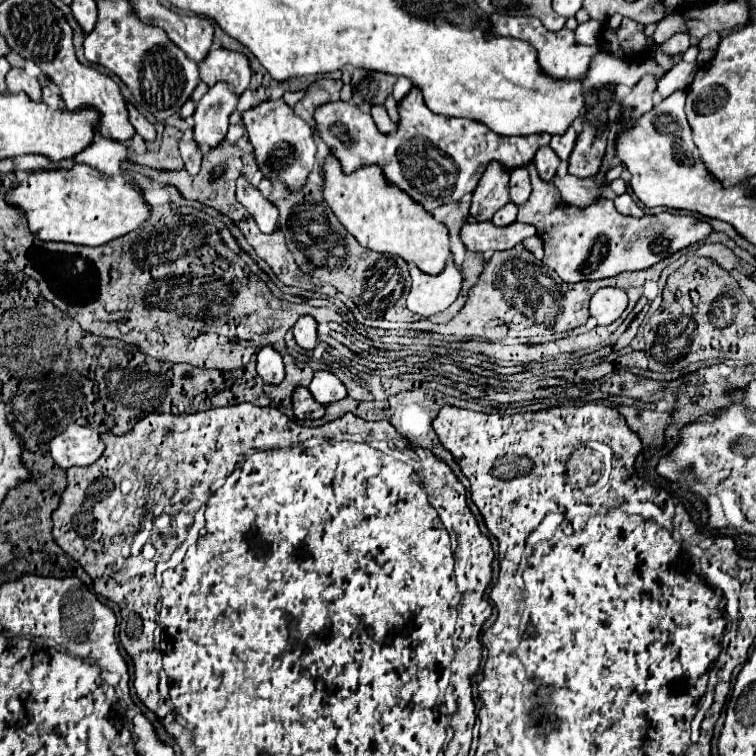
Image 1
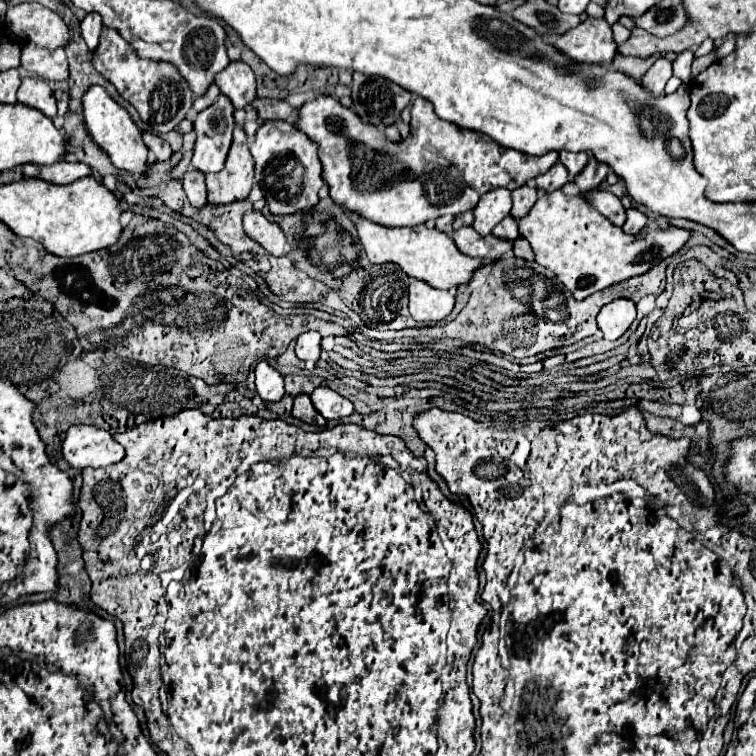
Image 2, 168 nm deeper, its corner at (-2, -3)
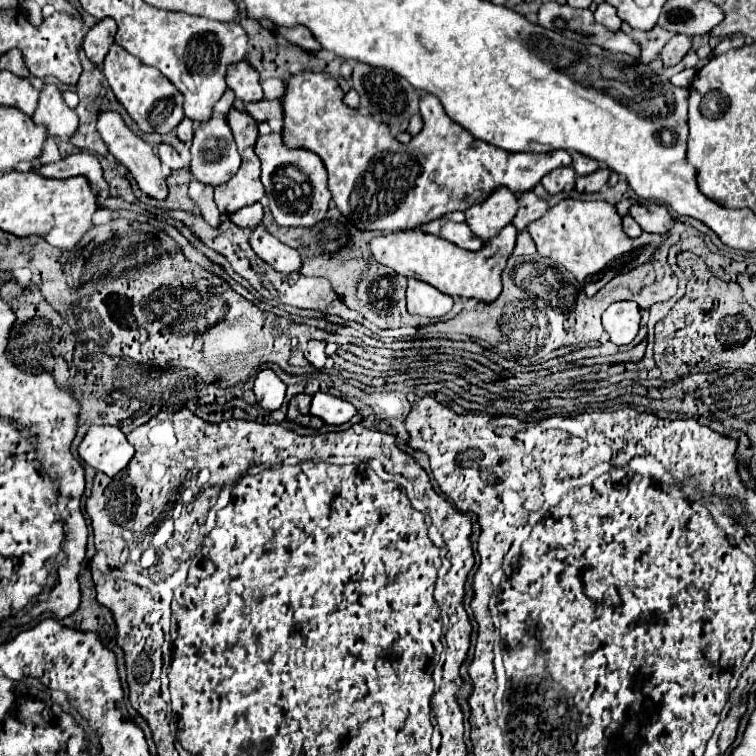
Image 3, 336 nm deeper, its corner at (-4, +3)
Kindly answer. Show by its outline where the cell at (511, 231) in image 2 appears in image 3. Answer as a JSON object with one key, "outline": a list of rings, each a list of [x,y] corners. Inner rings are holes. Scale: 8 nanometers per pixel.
{"outline":[[[506,225],[494,239],[490,239],[480,251],[466,251],[458,245],[442,239],[440,235],[430,235],[422,227],[408,231],[394,231],[386,235],[378,235],[370,241],[372,255],[378,263],[392,267],[396,273],[404,277],[414,277],[430,283],[438,291],[456,297],[476,297],[480,301],[494,301],[502,291],[500,273],[506,265],[508,255],[516,243],[514,225]]]}

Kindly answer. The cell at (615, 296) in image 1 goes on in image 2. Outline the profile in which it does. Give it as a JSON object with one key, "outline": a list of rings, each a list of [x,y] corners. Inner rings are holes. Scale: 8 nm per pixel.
{"outline":[[[626,299],[612,301],[598,313],[598,327],[608,341],[620,339],[636,319],[636,305]]]}

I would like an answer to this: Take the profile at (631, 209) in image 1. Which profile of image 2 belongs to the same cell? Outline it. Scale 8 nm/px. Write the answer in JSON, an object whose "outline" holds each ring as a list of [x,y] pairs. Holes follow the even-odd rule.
{"outline":[[[628,209],[628,219],[626,219],[622,231],[628,235],[638,235],[642,231],[642,227],[646,225],[646,221],[648,221],[648,217],[644,213],[640,213],[638,209]]]}

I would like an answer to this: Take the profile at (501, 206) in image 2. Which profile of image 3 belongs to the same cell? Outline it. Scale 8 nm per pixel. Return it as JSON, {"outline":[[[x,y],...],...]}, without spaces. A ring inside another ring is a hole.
{"outline":[[[498,187],[494,189],[486,201],[472,205],[472,209],[466,209],[466,223],[474,231],[476,237],[482,241],[490,241],[504,225],[512,221],[518,209],[518,197],[504,189]]]}

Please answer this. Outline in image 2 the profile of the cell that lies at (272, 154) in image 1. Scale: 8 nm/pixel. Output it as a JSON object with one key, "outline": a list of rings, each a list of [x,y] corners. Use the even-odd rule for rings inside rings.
{"outline":[[[266,121],[256,131],[250,153],[256,161],[256,183],[260,185],[272,215],[292,215],[318,205],[318,191],[324,185],[318,147],[294,125]]]}

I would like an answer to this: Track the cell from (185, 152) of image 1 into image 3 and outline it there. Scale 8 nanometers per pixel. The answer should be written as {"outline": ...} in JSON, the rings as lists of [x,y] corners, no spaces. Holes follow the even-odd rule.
{"outline":[[[192,181],[192,183],[190,183],[190,197],[192,197],[192,201],[198,205],[202,217],[204,217],[212,227],[216,227],[216,223],[220,223],[222,213],[216,209],[216,203],[214,203],[214,199],[212,199],[212,191],[214,191],[212,185],[204,185],[204,183],[200,183],[200,181]]]}

